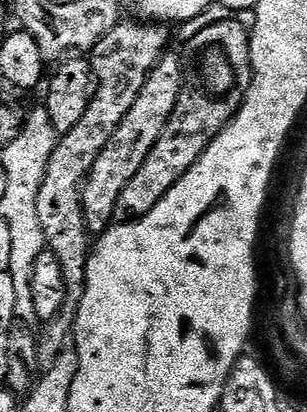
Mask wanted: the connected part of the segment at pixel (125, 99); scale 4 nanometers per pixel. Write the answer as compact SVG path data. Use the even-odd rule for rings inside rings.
M121 21L109 34L101 37L101 41L89 53L91 71L97 80L97 90L91 97L89 109L85 109L85 117L81 117L81 121L77 121L77 125L73 125L73 129L68 135L64 135L58 140L58 148L52 153L43 184L39 189L37 214L41 220L41 229L45 233L46 250L55 255L61 265L65 292L62 311L44 326L47 328L44 329L43 335L41 331L41 336L38 338L39 362L44 368L53 366L58 355L68 346L75 329L75 313L87 284L87 256L93 250L93 235L87 230L87 218L83 212L83 185L88 172L85 163L83 167L83 155L94 157L101 153L101 149L105 149L105 145L109 145L109 137L113 137L113 133L117 133L117 125L121 125L121 121L125 121L125 113L129 113L133 101L137 101L137 93L141 93L141 85L145 85L149 73L159 64L161 56L168 54L169 51L167 42L170 41L171 35L167 32L170 30L166 26L154 21L138 22Z

